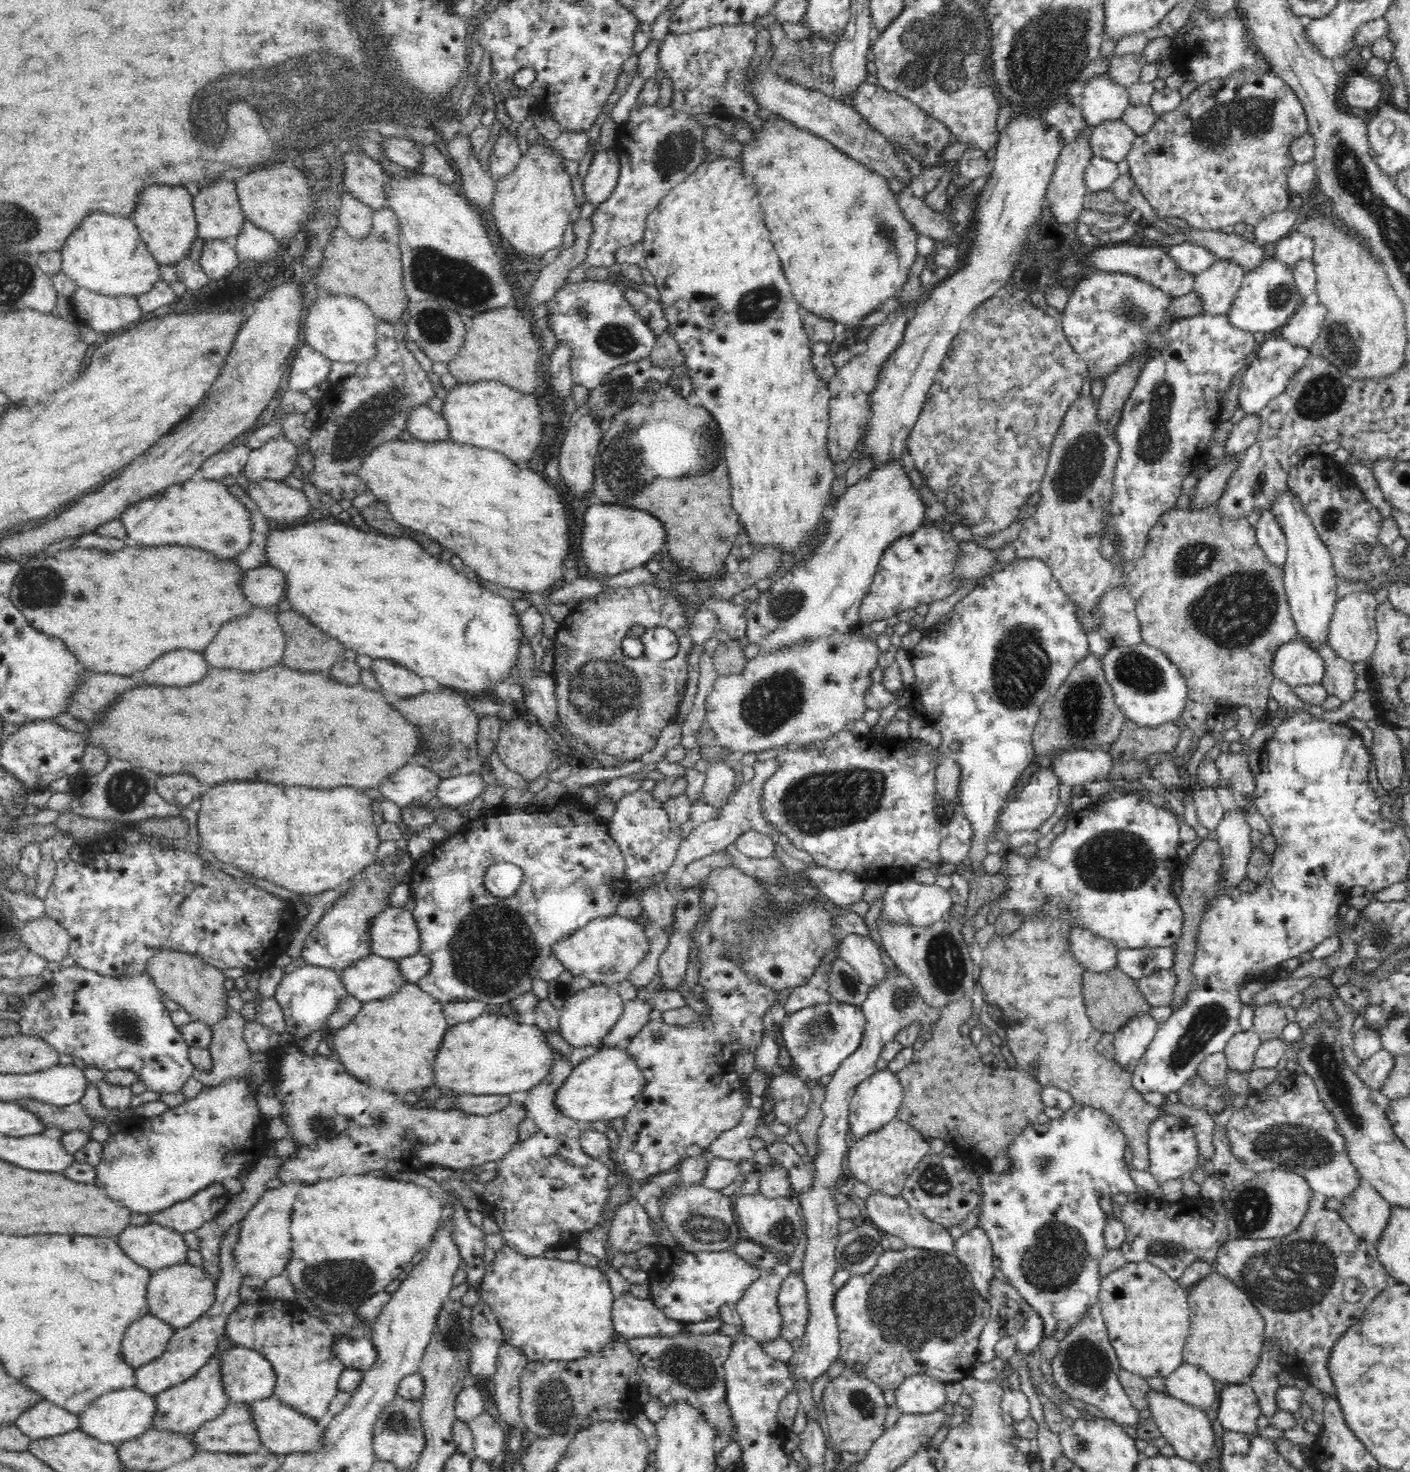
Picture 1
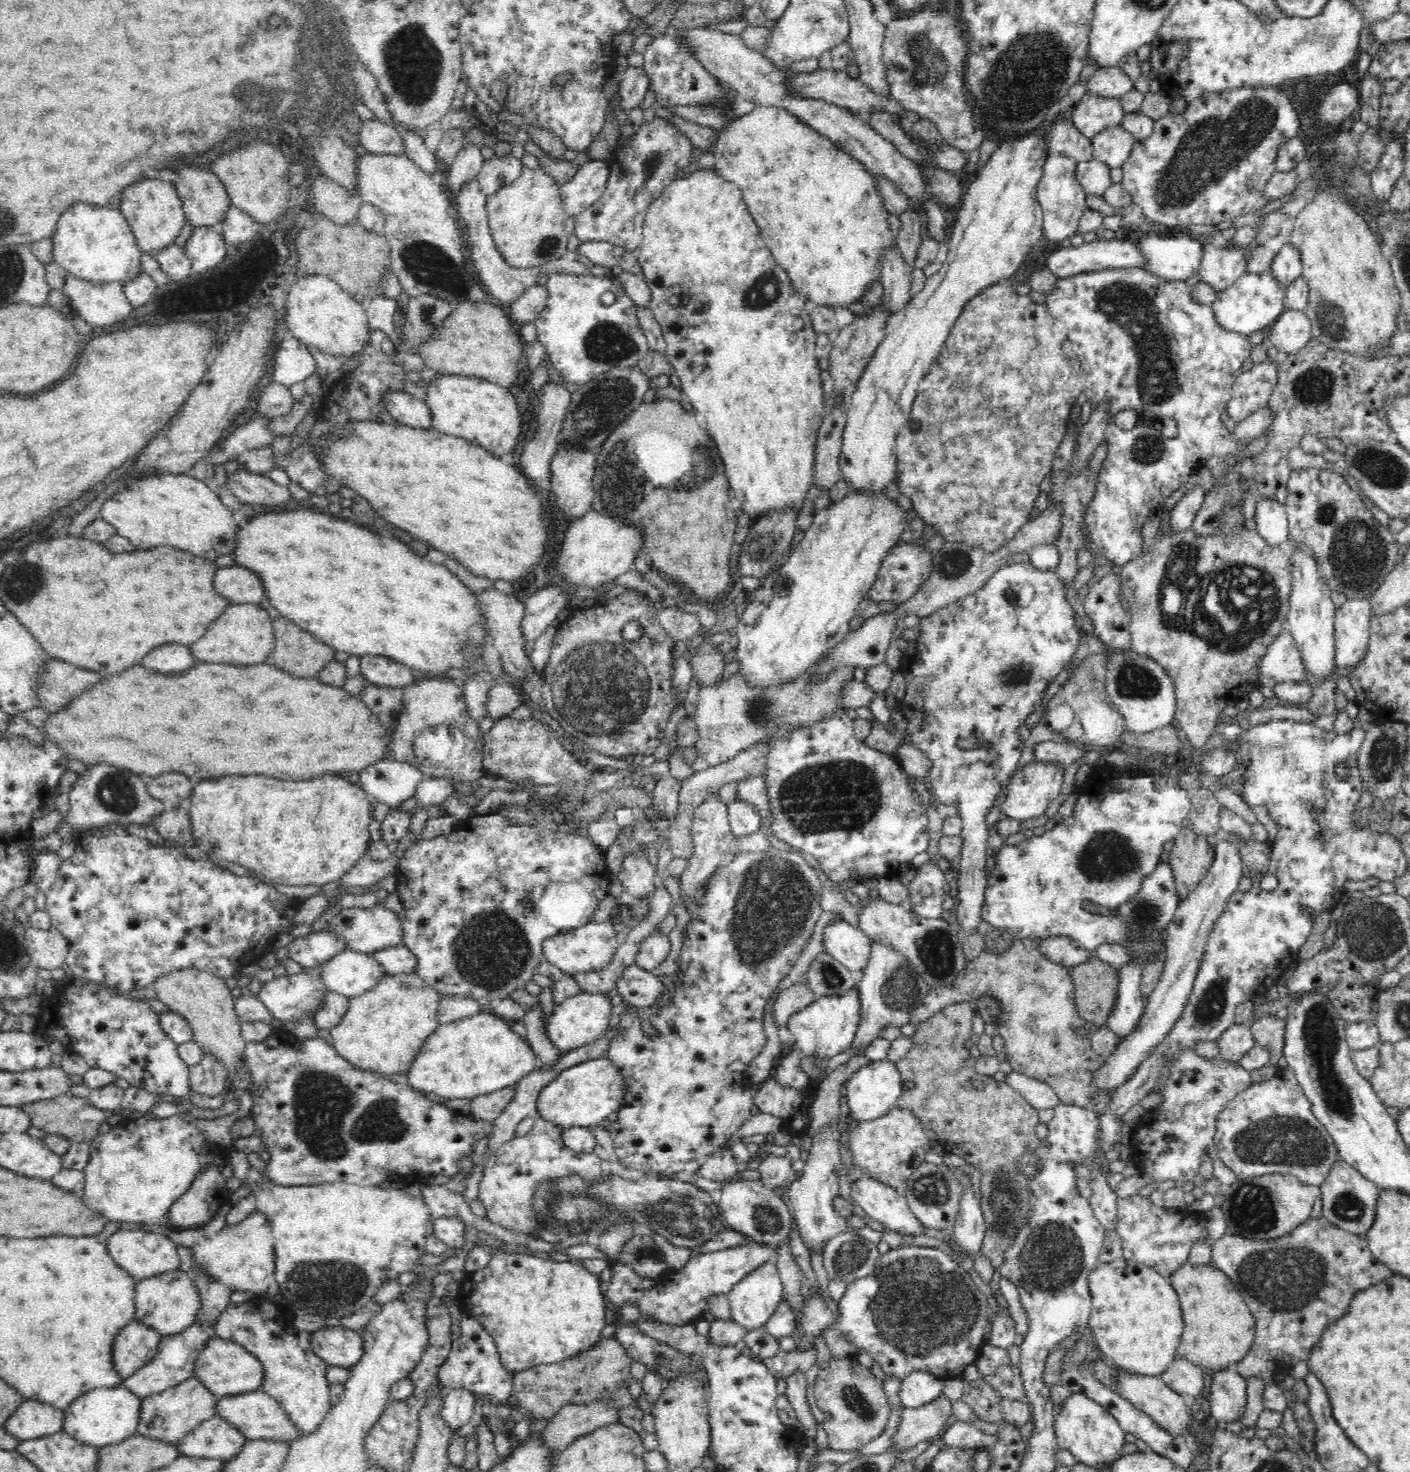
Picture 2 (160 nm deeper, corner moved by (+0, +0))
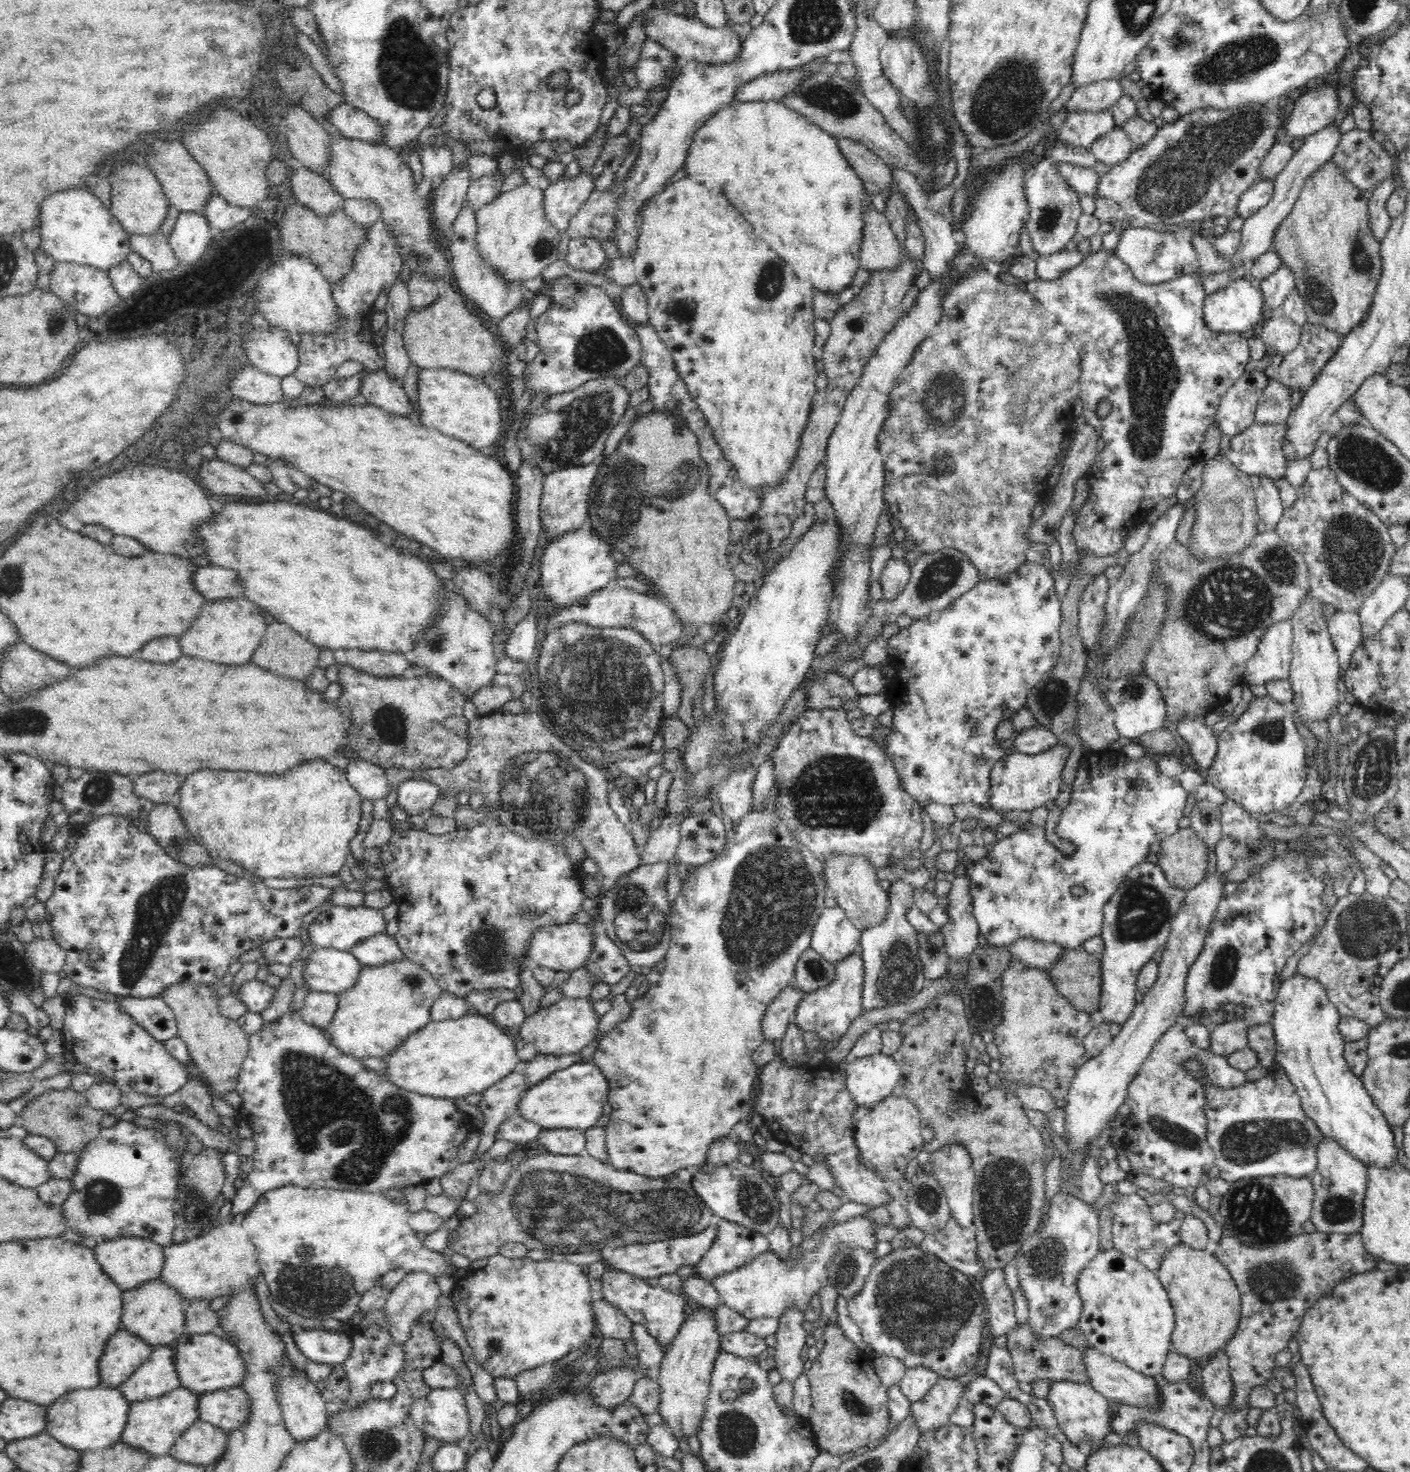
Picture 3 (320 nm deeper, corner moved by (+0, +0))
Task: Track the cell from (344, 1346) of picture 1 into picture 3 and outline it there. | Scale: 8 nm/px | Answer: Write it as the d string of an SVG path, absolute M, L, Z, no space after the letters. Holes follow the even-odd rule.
M319 1327L302 1330L293 1334L293 1338L308 1359L320 1364L343 1366L353 1350L351 1331L338 1332Z

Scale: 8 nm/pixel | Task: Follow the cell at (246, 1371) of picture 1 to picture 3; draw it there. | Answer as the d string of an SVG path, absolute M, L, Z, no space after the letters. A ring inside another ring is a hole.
M184 1332L174 1345L177 1346L176 1365L182 1386L195 1393L213 1393L242 1385L248 1376L246 1359L234 1343L221 1333L194 1334Z

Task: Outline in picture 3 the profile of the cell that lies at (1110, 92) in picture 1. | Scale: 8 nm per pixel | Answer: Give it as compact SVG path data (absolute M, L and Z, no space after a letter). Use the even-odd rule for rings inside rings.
M1110 108L1103 111L1075 111L1057 130L1058 140L1084 146L1090 150L1092 143L1117 128Z

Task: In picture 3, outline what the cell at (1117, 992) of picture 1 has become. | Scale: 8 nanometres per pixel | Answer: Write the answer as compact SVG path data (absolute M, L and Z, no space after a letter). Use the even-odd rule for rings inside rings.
M1086 949L1069 950L1062 956L1058 964L1048 970L1056 983L1060 994L1064 995L1076 1011L1088 1015L1100 1011L1102 996L1102 959L1100 956L1089 953Z

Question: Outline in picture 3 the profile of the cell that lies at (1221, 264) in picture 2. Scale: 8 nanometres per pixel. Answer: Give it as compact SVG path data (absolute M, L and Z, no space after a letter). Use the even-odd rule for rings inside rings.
M1332 124L1316 132L1316 134L1305 138L1302 146L1294 153L1292 160L1288 162L1280 174L1275 176L1275 194L1273 200L1267 206L1260 208L1252 216L1244 220L1241 228L1241 243L1236 252L1224 257L1214 247L1214 243L1202 237L1199 233L1194 234L1190 242L1194 244L1194 248L1196 249L1199 262L1198 271L1201 275L1218 274L1218 272L1227 272L1228 274L1240 272L1241 276L1243 272L1250 270L1252 263L1273 246L1274 238L1276 238L1276 230L1280 228L1280 224L1288 218L1288 214L1294 209L1296 202L1300 199L1300 194L1302 193L1302 188L1305 186L1304 184L1306 184L1306 180L1310 176L1314 176L1322 166L1326 166L1332 160L1341 136L1342 133L1339 128L1336 124Z

